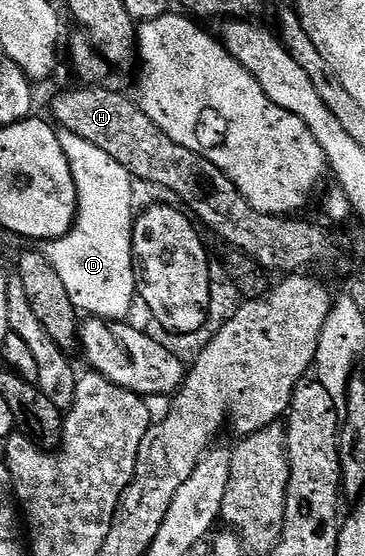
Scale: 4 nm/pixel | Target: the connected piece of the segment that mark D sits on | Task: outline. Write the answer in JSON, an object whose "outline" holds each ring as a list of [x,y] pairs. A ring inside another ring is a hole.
{"outline":[[[61,130],[58,133],[60,147],[71,168],[77,192],[77,215],[73,226],[63,237],[46,239],[39,246],[39,252],[55,268],[59,278],[67,287],[67,294],[78,311],[86,315],[105,318],[109,321],[124,321],[137,298],[136,262],[133,259],[133,185],[135,180],[123,164],[112,159],[107,152],[80,139],[74,133]]]}

